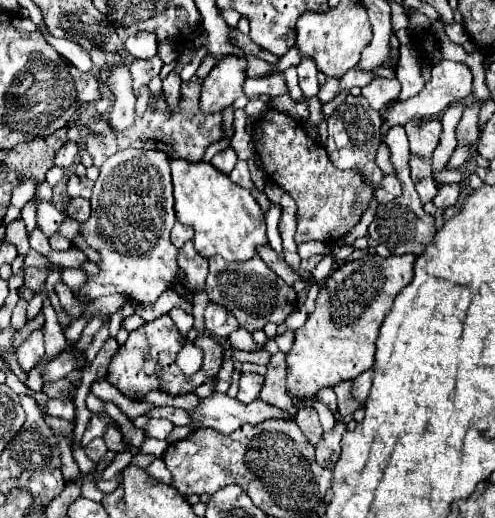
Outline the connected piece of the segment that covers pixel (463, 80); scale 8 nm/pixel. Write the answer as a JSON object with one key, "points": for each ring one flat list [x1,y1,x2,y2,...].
{"points":[[442,59,440,63,436,63,436,65,432,67,432,77,430,77,430,81,426,81,424,89,422,89,416,97,410,97,410,99,406,99,406,101,396,101,394,107,384,113,384,127,382,127,382,135,380,135,382,139,380,139,380,141,384,141,384,135,386,135,386,131,388,131,390,127,396,127,396,125,404,127,404,125,410,123,412,119,424,121,424,119,428,119,428,117,438,117,438,115,444,113,450,105,454,105,454,103,458,103,458,101,470,97,472,91,474,91,474,87,472,87,472,73,470,73,470,69,468,69,464,63,454,63,454,61]]}

